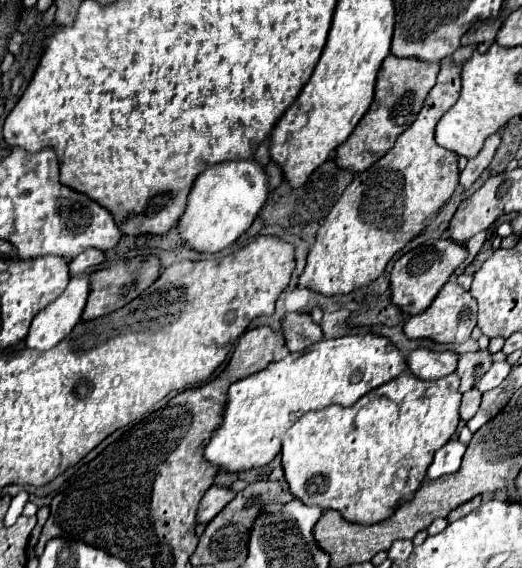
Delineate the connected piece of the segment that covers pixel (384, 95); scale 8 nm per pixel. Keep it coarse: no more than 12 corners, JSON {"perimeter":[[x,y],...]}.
{"perimeter":[[388,55],[376,95],[336,149],[362,173],[420,113],[440,65]]}

